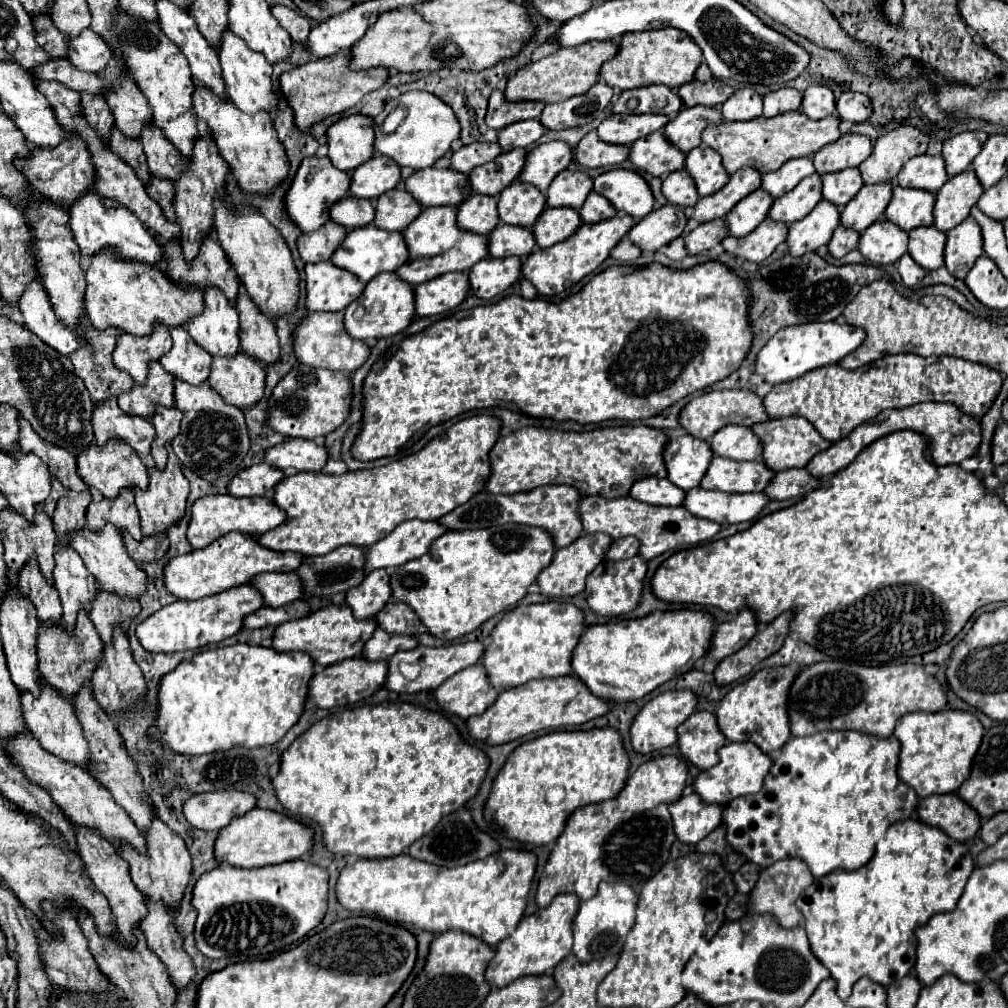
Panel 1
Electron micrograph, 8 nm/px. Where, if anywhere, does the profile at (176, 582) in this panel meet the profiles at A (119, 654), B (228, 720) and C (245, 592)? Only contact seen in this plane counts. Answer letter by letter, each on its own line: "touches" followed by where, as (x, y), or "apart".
A: apart
B: apart
C: touches (211, 595)

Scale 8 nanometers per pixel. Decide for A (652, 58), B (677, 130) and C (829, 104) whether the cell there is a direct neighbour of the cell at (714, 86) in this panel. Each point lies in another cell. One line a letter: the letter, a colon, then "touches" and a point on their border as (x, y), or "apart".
A: touches (684, 83)
B: touches (702, 105)
C: apart

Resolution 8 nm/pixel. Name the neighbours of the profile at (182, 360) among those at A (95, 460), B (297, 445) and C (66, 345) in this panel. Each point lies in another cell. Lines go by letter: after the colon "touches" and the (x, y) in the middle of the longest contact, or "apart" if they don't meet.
A: apart
B: apart
C: apart

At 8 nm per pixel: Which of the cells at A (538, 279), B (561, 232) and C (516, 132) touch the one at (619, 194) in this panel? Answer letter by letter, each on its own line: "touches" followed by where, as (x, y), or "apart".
A: touches (627, 215)
B: apart
C: apart

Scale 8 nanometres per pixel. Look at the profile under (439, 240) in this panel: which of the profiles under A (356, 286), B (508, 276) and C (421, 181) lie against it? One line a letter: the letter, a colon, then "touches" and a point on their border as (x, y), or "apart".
A: apart
B: touches (477, 262)
C: touches (439, 206)

